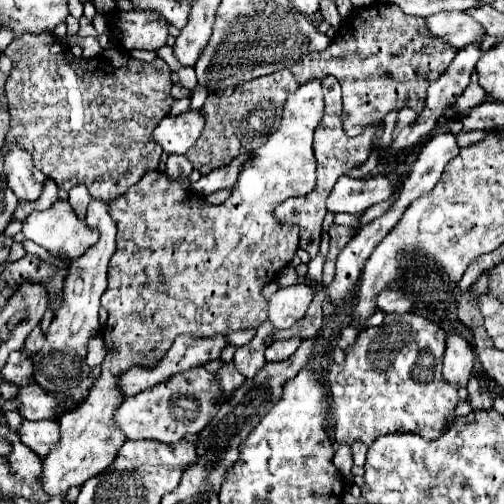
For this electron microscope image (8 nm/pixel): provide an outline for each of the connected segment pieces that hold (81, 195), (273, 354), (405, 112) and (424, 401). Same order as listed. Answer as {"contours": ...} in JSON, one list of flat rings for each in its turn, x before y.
{"contours":[[[82,184,74,186,72,188,72,198,68,198,68,202,70,202,72,210,78,214,78,218,84,220,86,218,86,206,90,202,90,194,88,194,86,186,82,186]],[[296,336,286,338,286,340,276,340,266,348,266,360,268,362,280,362,290,358,301,345,302,339]],[[402,108,402,110,398,112,398,134,402,128,412,124,417,117,418,114,416,114,416,112,412,112,410,108]],[[386,314,382,326,360,332,356,342,344,350,344,362,332,362,328,367,327,381,332,398,336,440,340,438,340,442,352,444,354,440,376,440,390,432,418,432,426,440,440,438,450,424,454,424,454,410,458,404,456,386,444,382,440,372,444,348,444,330,416,314]]]}

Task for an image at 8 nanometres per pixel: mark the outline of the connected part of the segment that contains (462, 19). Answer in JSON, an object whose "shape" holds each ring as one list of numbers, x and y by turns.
{"shape":[[462,10,432,14,426,18,426,28,430,34,446,40,454,48,464,48,486,34,484,28,468,12]]}

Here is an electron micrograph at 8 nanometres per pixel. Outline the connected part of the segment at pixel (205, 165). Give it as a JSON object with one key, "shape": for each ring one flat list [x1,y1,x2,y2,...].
{"shape":[[282,68,270,76,260,76,250,82,242,82,234,88,208,94,202,116,206,120,204,130,198,142,186,152,186,158,194,164,200,174,208,174,216,168,226,166,238,154,250,154,260,148,270,132,278,130,278,122,282,118,282,106,290,92,294,92,300,84,296,82,290,68]]}

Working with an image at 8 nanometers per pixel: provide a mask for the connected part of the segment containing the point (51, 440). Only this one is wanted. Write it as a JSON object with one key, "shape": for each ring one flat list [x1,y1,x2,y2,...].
{"shape":[[24,418,16,432,22,438,22,444,26,444,30,450,34,450,40,458,44,458,50,452,50,446,54,446,60,438,56,420,30,422]]}

